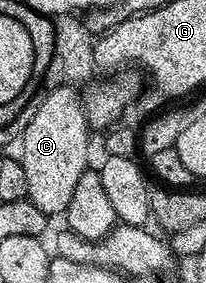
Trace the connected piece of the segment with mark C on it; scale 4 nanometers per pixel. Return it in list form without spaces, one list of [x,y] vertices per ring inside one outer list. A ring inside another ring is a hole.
[[[69,84],[60,85],[58,88],[51,88],[39,99],[39,109],[36,110],[32,122],[24,130],[20,139],[22,153],[20,159],[24,166],[24,178],[28,178],[27,197],[40,210],[46,212],[47,217],[54,218],[54,215],[65,213],[68,202],[72,202],[72,194],[76,191],[76,182],[80,182],[80,174],[88,170],[86,164],[90,160],[90,135],[92,129],[90,121],[86,119],[86,105],[77,87]]]

